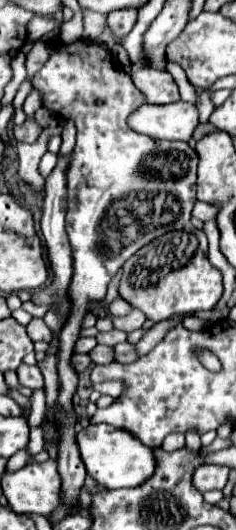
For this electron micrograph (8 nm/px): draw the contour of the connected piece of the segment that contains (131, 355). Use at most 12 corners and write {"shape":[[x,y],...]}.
{"shape":[[131,342],[115,346],[115,360],[135,362],[139,354]]}

